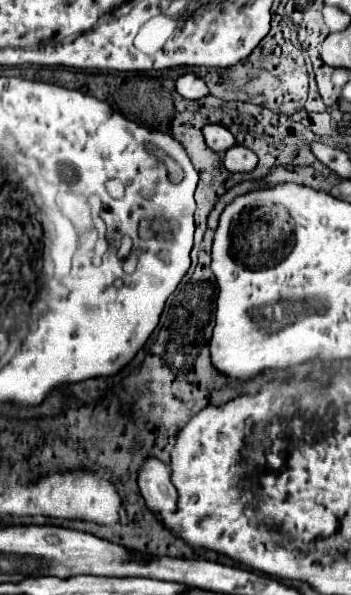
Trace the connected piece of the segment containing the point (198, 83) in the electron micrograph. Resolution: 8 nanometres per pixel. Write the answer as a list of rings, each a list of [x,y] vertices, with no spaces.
[[[187,73],[187,75],[179,77],[175,85],[177,85],[179,95],[183,95],[185,99],[203,99],[203,97],[209,95],[209,89],[207,89],[205,81],[199,79],[193,73]]]

